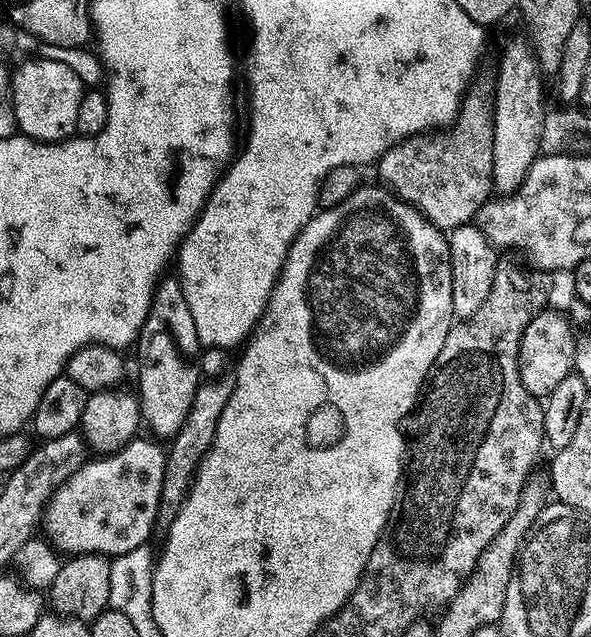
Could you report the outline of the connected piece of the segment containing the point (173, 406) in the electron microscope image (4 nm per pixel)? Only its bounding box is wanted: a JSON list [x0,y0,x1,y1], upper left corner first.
[140,278,202,437]

